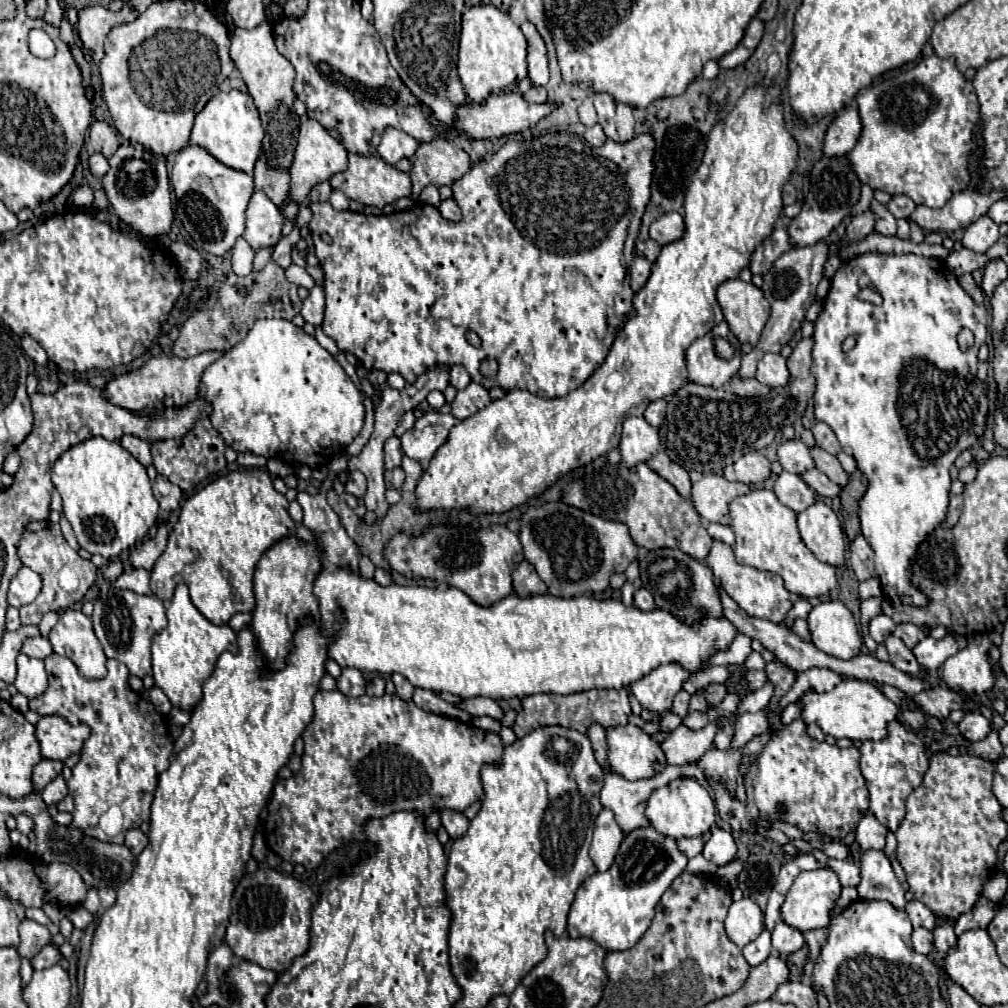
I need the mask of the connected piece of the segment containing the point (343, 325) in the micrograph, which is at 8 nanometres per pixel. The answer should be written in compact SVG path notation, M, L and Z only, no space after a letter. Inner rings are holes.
M556 133L556 135L544 135L536 137L530 143L526 141L508 141L500 151L496 151L489 160L484 160L478 165L472 165L472 169L458 179L452 185L454 201L458 203L462 211L462 219L458 223L450 223L442 219L436 207L418 203L410 211L400 211L392 215L362 215L354 213L350 209L336 211L328 201L324 203L310 203L312 219L308 223L316 257L320 261L320 267L324 271L324 295L326 295L326 309L324 309L324 321L322 331L334 339L338 349L342 353L352 353L366 369L382 369L386 373L400 373L408 383L412 383L422 371L436 363L444 363L452 367L454 363L462 363L470 377L484 385L486 389L502 387L508 389L526 389L540 397L564 397L572 389L580 387L594 369L600 367L604 361L618 329L624 325L626 317L632 315L632 289L628 283L628 261L632 259L632 253L624 251L628 225L632 221L634 209L644 209L650 199L650 181L652 181L652 155L654 155L654 141L650 135L634 137L630 143L614 143L606 141L602 147L590 147L584 137L572 135L572 133ZM322 233L328 233L332 243L324 243L320 239ZM466 331L474 331L482 345L480 349L472 347L466 341ZM484 357L494 357L500 365L496 377L484 377L480 373L480 361Z

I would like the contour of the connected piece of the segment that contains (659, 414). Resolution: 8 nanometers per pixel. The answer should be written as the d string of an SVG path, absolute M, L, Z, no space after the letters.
M658 399L658 401L652 401L646 411L644 411L644 419L652 425L652 427L660 427L662 421L664 421L664 411L666 411L666 401L664 399Z

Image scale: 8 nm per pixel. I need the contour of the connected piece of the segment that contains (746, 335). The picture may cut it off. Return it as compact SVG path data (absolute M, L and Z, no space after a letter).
M730 279L718 287L716 297L730 333L740 343L756 345L770 315L770 303L764 299L762 291L752 283Z

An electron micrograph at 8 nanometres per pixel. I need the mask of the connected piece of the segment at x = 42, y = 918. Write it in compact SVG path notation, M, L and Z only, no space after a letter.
M30 907L30 909L26 909L26 917L32 919L32 921L36 921L36 923L46 925L51 933L57 933L57 926L53 924L42 909L38 909L38 907Z

